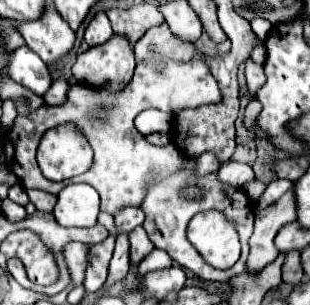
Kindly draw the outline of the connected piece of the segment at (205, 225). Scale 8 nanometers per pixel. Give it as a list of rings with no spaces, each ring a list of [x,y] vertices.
[[[215,210],[193,216],[187,230],[189,242],[215,268],[231,268],[239,260],[239,236],[227,218]]]

